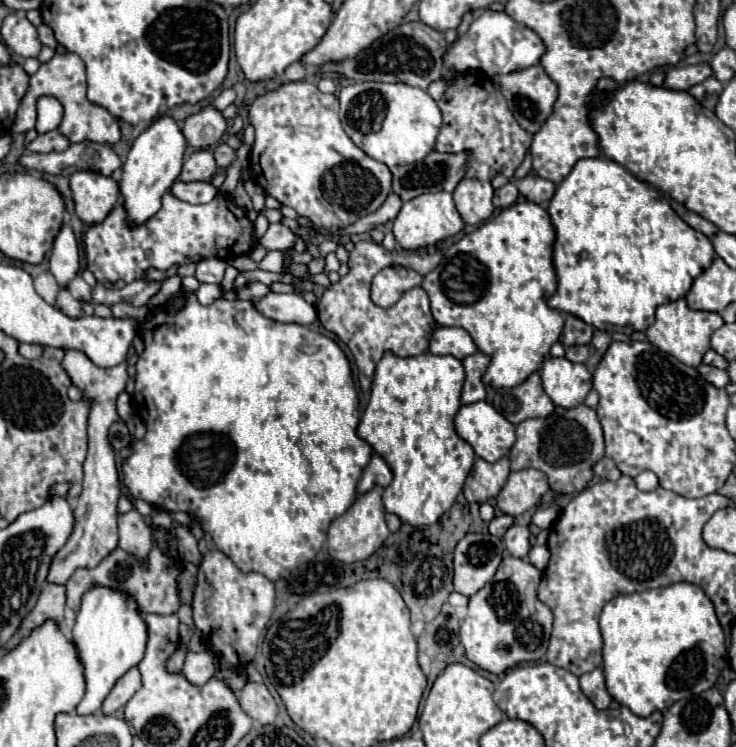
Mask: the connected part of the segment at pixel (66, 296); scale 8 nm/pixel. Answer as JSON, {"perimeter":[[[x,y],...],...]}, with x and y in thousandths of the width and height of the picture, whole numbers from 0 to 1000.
{"perimeter":[[[90,384],[82,387],[79,400],[76,400],[73,408],[76,408],[84,419],[90,419],[92,424],[109,424],[109,422],[111,422],[111,406],[109,406],[106,400],[101,400],[98,392],[95,392]]]}

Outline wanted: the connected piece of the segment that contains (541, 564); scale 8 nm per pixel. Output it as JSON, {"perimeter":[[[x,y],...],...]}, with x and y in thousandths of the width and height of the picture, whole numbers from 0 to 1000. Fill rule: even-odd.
{"perimeter":[[[726,730],[726,732],[720,735],[720,740],[717,740],[715,751],[717,751],[717,754],[723,754],[723,756],[728,756],[728,762],[734,762],[734,764],[742,764],[742,759],[745,759],[745,751],[747,751],[747,738],[745,738],[745,732]]]}

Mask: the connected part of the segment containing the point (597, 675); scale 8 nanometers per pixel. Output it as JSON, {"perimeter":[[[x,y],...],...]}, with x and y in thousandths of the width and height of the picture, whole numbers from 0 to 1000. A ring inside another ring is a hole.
{"perimeter":[[[807,896],[802,901],[793,901],[788,906],[788,922],[793,925],[793,930],[810,944],[810,949],[826,949],[832,941],[832,933],[823,925],[821,917],[821,901],[818,896]]]}

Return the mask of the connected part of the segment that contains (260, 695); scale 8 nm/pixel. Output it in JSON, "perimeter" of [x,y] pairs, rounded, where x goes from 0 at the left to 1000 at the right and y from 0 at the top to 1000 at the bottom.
{"perimeter":[[[334,914],[334,920],[323,928],[323,938],[345,965],[353,971],[370,971],[378,957],[378,944],[359,914]]]}

